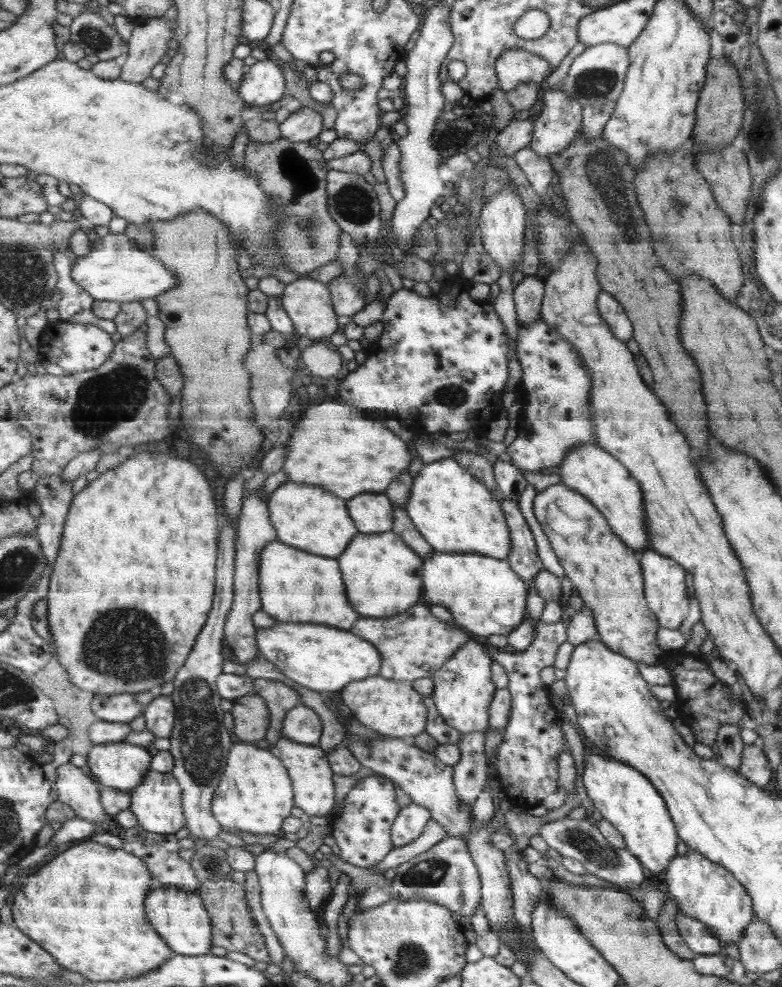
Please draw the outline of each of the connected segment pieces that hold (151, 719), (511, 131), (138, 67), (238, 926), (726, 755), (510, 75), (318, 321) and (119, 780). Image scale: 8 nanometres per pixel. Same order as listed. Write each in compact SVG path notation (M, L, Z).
M157 695L147 706L147 728L155 736L171 739L177 726L178 706L170 695Z
M514 118L506 127L498 131L495 138L496 148L502 156L514 156L518 150L529 146L534 132L533 122L527 118Z
M158 17L138 25L129 40L130 52L123 67L122 79L142 83L152 77L151 72L172 50L170 42L176 39L180 21Z
M218 873L217 876L203 884L199 894L204 898L210 916L212 916L214 946L222 946L228 948L230 952L246 954L256 962L264 962L264 964L269 965L270 953L266 949L260 927L252 919L252 913L250 913L245 897L245 887L242 884L236 884L232 875L225 876L224 873Z
M722 724L718 731L716 750L718 761L727 768L737 771L742 761L745 744L740 738L740 728L736 724Z
M512 47L498 56L496 70L500 87L506 92L520 83L541 83L551 73L550 63L544 57L518 47Z
M301 277L285 286L281 302L295 332L315 342L332 336L338 329L330 294L324 283Z
M128 742L94 745L88 761L101 786L133 794L153 770L155 751Z

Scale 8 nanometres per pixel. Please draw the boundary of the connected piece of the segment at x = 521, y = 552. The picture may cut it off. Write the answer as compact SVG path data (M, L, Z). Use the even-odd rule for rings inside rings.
M504 498L500 504L512 537L513 548L510 550L507 560L522 580L532 583L532 578L544 570L542 559L537 553L533 532L525 517L522 516L519 502L512 502L512 500Z

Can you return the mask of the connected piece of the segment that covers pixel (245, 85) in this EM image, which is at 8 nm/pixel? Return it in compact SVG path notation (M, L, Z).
M272 56L257 61L242 77L238 92L250 105L262 106L284 96L282 70L272 62Z

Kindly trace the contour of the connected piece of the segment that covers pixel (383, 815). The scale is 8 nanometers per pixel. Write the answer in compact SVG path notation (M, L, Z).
M374 774L359 780L346 794L342 813L331 822L330 832L340 849L340 859L354 866L371 868L393 850L392 829L400 810L396 804L394 784L387 777Z

